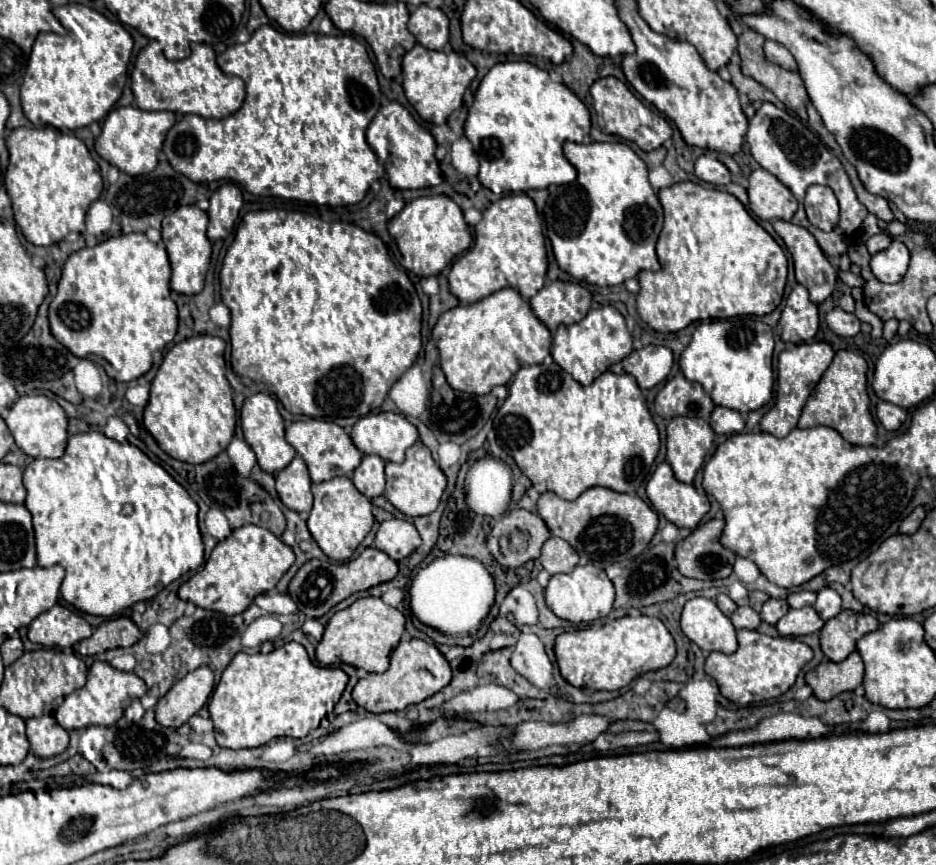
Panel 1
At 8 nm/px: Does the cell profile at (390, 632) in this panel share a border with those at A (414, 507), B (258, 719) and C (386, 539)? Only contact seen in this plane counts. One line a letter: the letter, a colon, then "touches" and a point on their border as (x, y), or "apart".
A: apart
B: touches (328, 665)
C: apart

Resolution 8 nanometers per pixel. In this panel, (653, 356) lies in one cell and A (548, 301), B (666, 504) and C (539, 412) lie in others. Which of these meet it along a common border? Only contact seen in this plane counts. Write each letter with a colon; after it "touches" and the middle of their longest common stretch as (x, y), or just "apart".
A: apart
B: apart
C: touches (630, 376)

